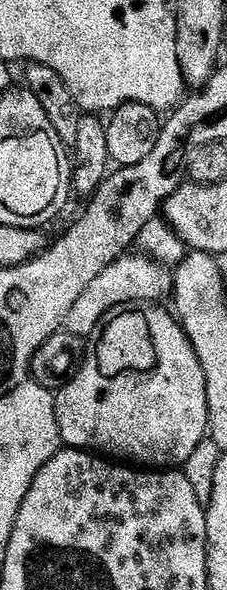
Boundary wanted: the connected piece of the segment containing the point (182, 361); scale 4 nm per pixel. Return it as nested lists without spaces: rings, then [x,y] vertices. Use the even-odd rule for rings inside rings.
[[[128,304],[110,314],[103,319],[99,324],[98,330],[94,334],[90,335],[89,341],[85,346],[85,353],[83,356],[83,363],[81,368],[77,372],[77,376],[73,376],[73,380],[69,380],[69,384],[65,384],[60,390],[55,394],[55,415],[57,416],[57,424],[59,425],[59,436],[64,447],[70,448],[72,450],[86,450],[88,452],[94,452],[96,455],[102,456],[107,460],[114,460],[119,464],[134,464],[139,468],[150,468],[155,472],[171,472],[176,468],[183,468],[183,465],[190,460],[195,454],[195,449],[202,444],[203,438],[208,437],[209,431],[207,429],[207,393],[205,392],[205,372],[201,368],[201,364],[197,360],[197,352],[193,347],[191,347],[191,341],[187,338],[187,334],[183,331],[182,326],[179,325],[174,313],[170,309],[159,310],[163,308],[144,308],[139,304]]]

